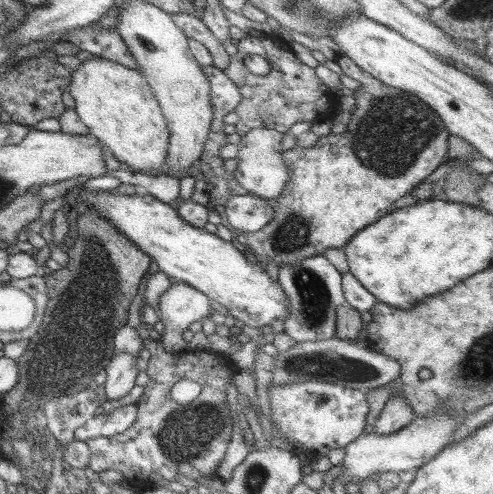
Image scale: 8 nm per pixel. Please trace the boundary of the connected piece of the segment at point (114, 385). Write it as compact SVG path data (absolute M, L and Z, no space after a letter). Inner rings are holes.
M115 353L105 368L107 372L106 381L103 383L104 390L106 391L107 400L116 400L126 396L136 386L134 381L138 376L138 367L136 366L136 356L126 353Z

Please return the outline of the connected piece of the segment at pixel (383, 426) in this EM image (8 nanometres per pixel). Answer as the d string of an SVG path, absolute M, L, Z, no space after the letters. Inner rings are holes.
M390 395L374 425L376 434L384 435L398 432L408 426L415 418L413 409L401 396Z

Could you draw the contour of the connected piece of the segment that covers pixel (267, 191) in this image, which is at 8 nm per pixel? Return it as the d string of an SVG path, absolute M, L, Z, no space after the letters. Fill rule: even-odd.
M256 128L242 137L237 145L238 166L232 172L242 192L266 200L280 196L289 177L289 168L282 156L282 139L283 135L280 132L266 128Z

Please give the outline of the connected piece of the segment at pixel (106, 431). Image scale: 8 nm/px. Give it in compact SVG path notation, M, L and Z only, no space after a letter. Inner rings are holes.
M128 404L115 408L110 413L96 414L84 425L77 428L74 438L79 441L88 441L100 436L110 437L124 432L137 417L138 404Z

